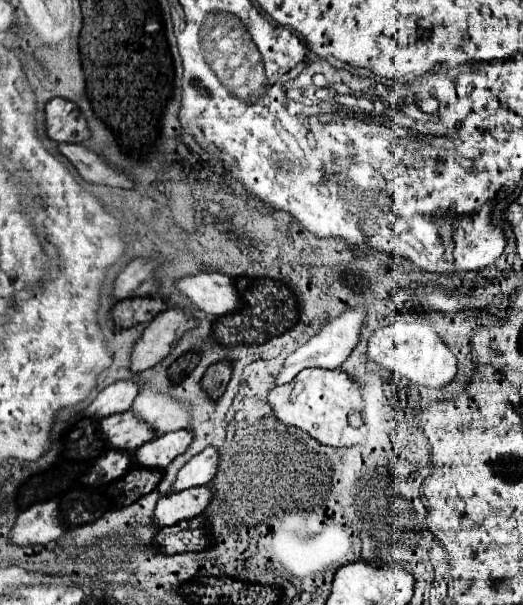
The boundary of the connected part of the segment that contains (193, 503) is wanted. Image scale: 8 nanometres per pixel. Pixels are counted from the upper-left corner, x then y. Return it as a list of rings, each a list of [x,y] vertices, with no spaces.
[[[192,487],[176,495],[166,495],[156,503],[152,523],[156,527],[166,527],[184,519],[194,519],[204,511],[208,499],[210,499],[208,487]]]

